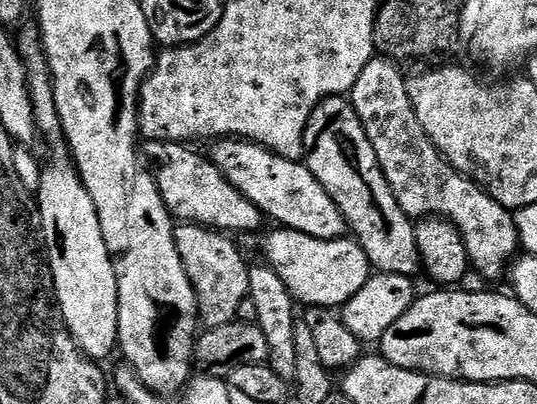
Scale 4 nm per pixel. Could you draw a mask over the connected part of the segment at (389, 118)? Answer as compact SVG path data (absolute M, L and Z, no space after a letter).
M371 59L369 65L361 69L361 77L357 77L357 85L353 85L349 98L401 209L415 221L428 215L449 220L465 241L472 268L478 270L488 281L495 281L502 275L504 278L521 247L514 214L497 201L493 201L493 197L489 197L489 193L485 193L485 189L477 186L467 175L453 169L453 165L449 165L447 158L435 148L433 141L429 141L425 129L421 129L421 121L417 121L417 113L413 113L413 101L407 92L407 79L399 71L402 71L400 64L394 59Z

